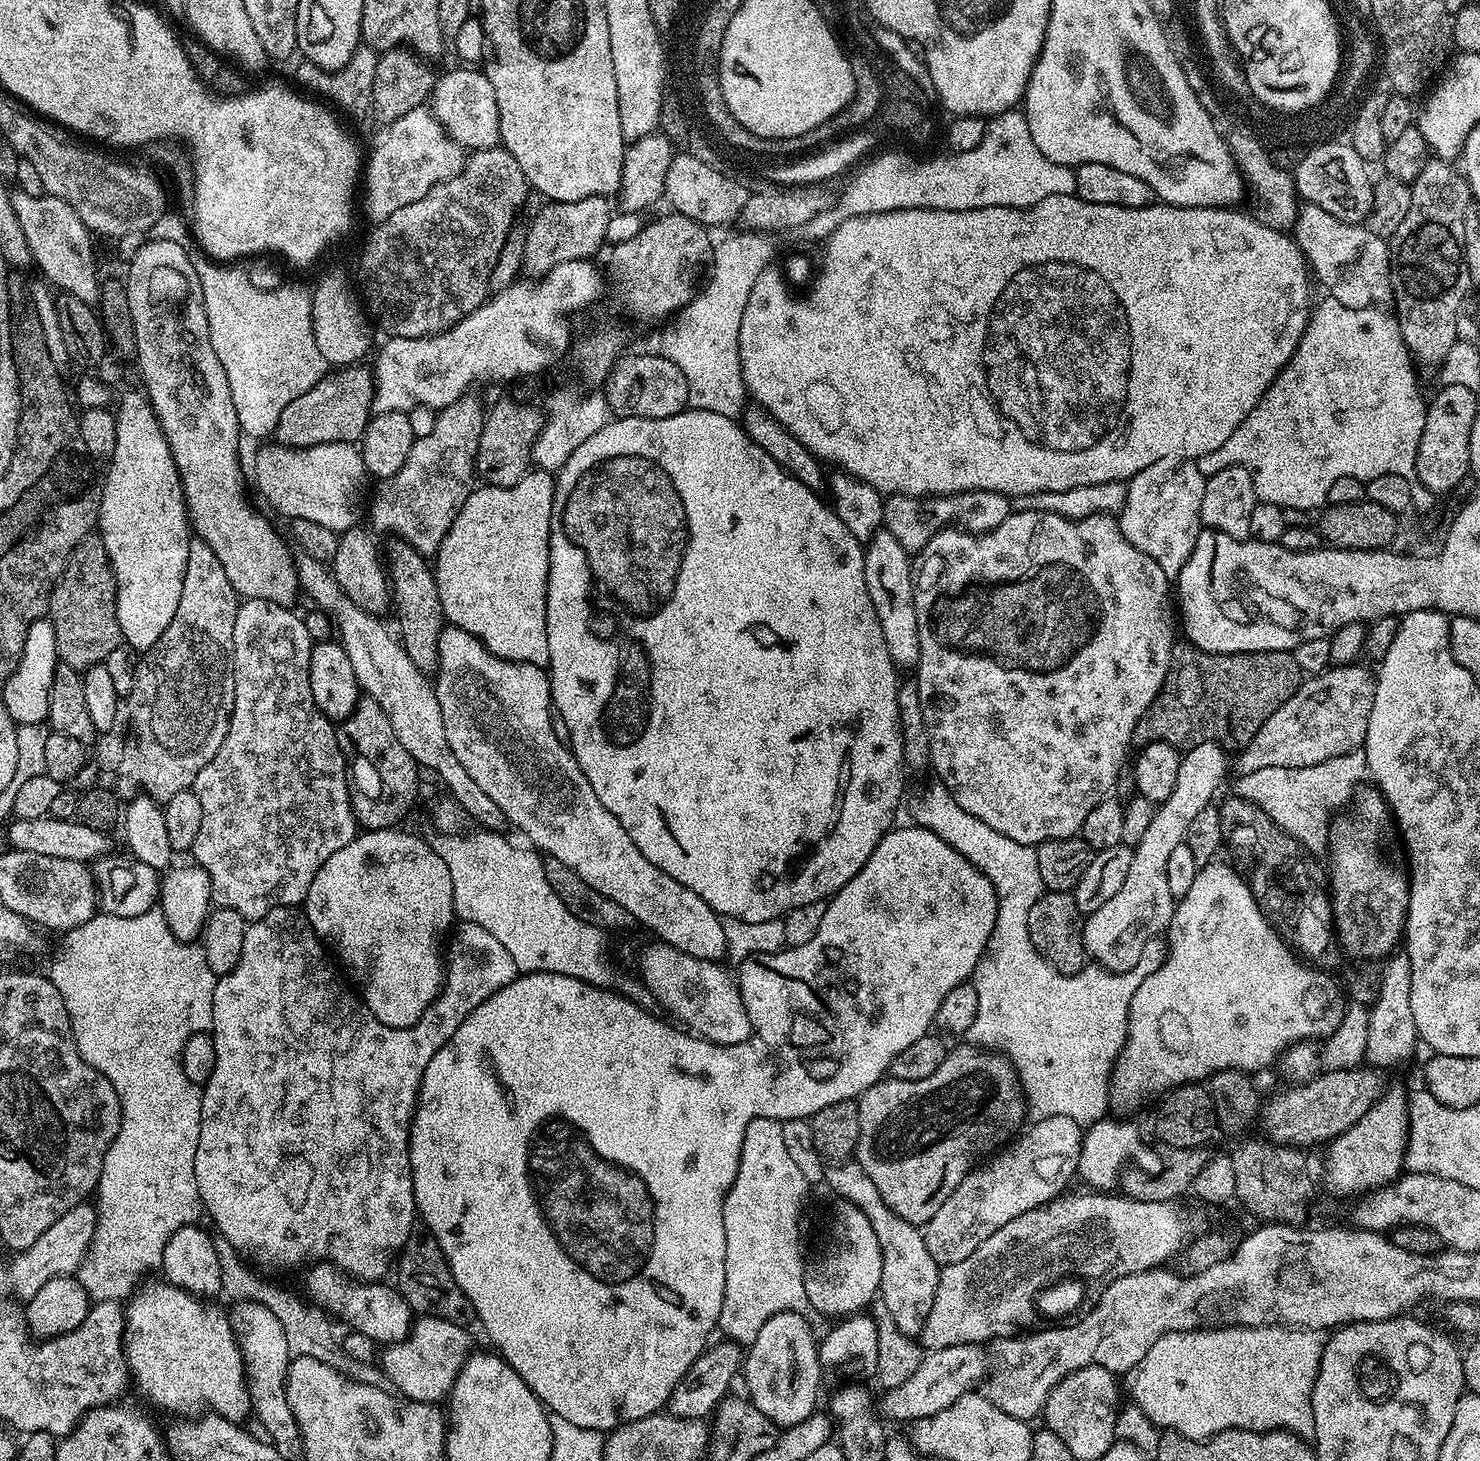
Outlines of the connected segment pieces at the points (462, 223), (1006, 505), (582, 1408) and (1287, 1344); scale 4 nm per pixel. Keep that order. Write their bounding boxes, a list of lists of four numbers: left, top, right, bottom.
[[358,146,530,337],[884,490,1012,554],[408,826,996,1434],[1127,1326,1326,1441]]

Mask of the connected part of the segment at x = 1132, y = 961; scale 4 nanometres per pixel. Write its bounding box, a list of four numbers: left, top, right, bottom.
[1084,742,1230,972]

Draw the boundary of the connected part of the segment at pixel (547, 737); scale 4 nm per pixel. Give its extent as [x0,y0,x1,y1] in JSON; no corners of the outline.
[434,626,728,961]

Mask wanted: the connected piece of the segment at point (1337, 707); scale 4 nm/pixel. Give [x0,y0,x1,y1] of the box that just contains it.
[1235,662,1376,777]

